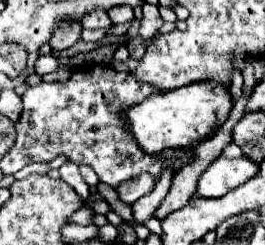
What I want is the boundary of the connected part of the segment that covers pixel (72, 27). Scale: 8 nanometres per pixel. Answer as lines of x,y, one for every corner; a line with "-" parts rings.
66,21
66,23
62,23
54,31
54,35
50,39
50,47
56,49
56,51
62,51
62,49
72,47
80,39
80,31
82,31
80,21

